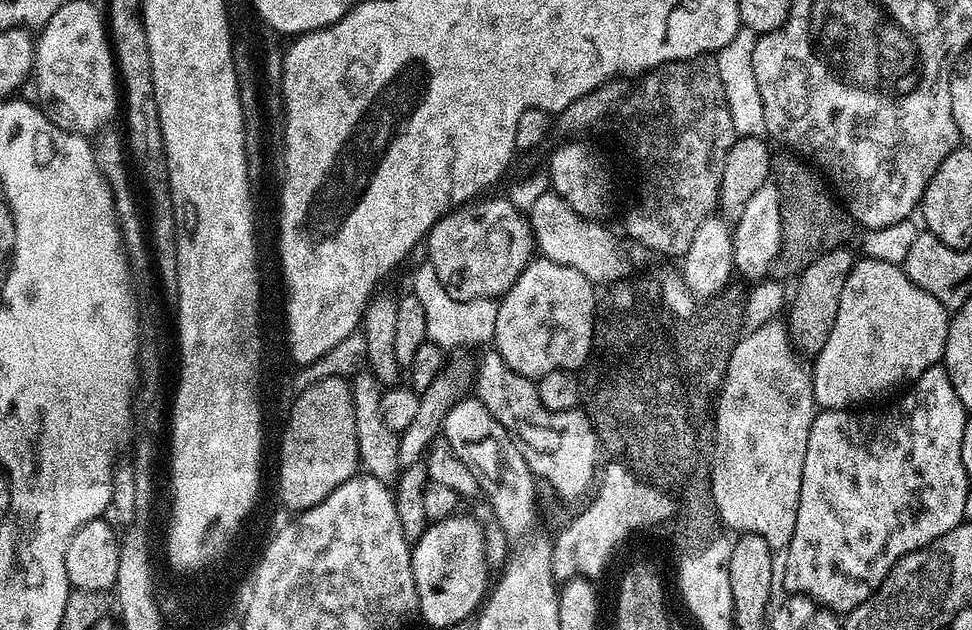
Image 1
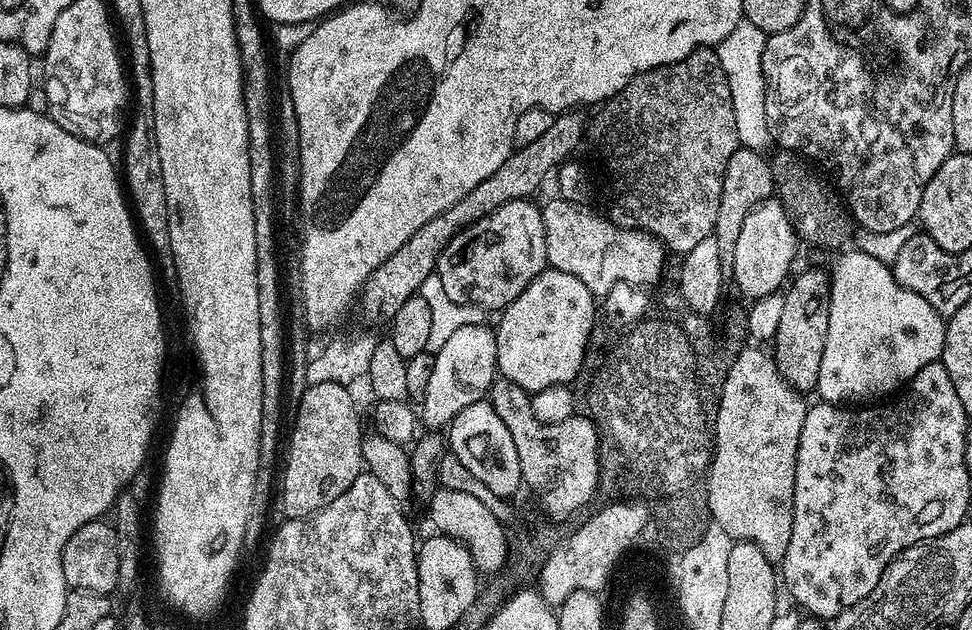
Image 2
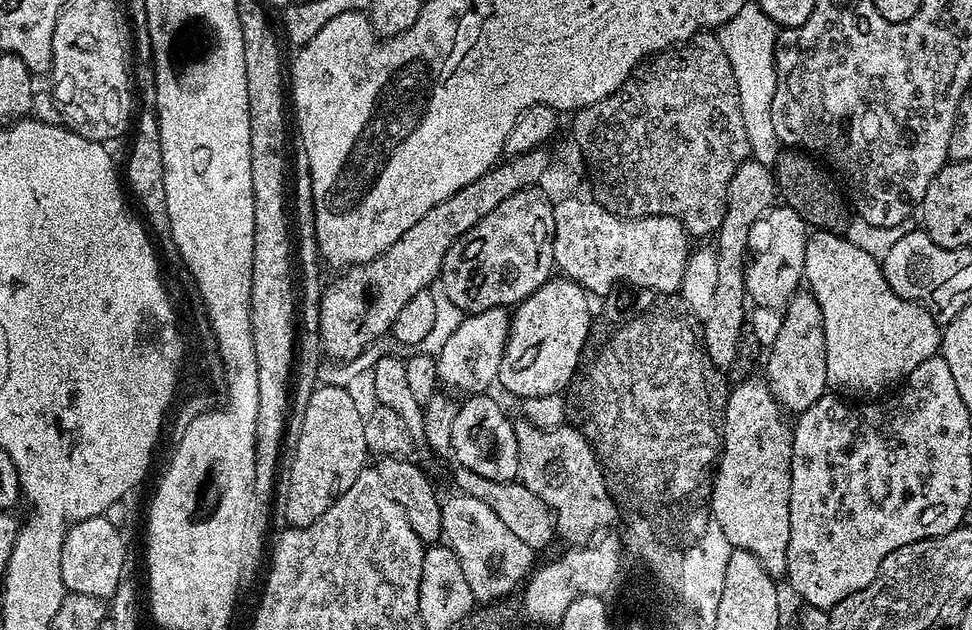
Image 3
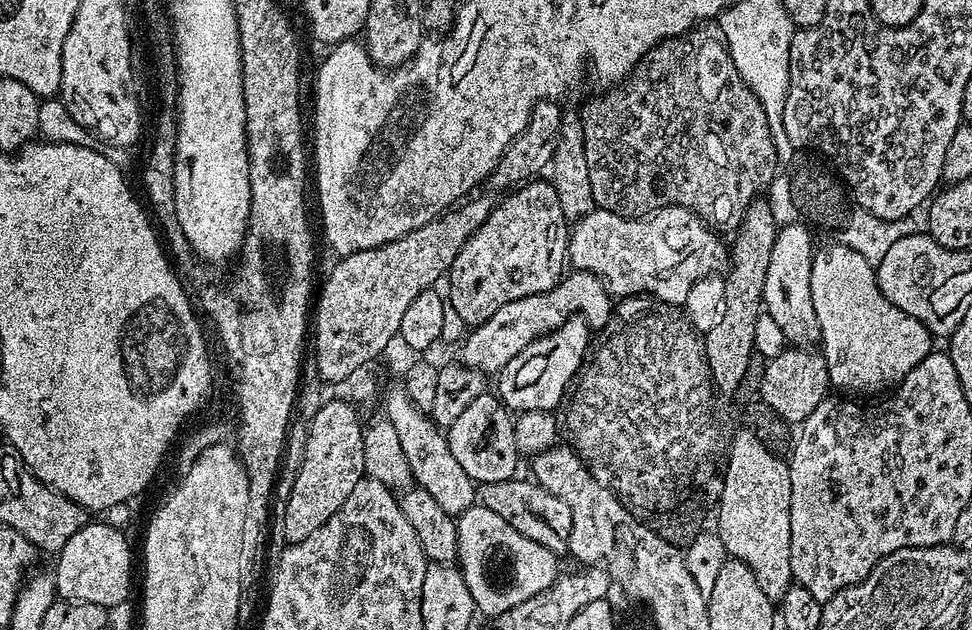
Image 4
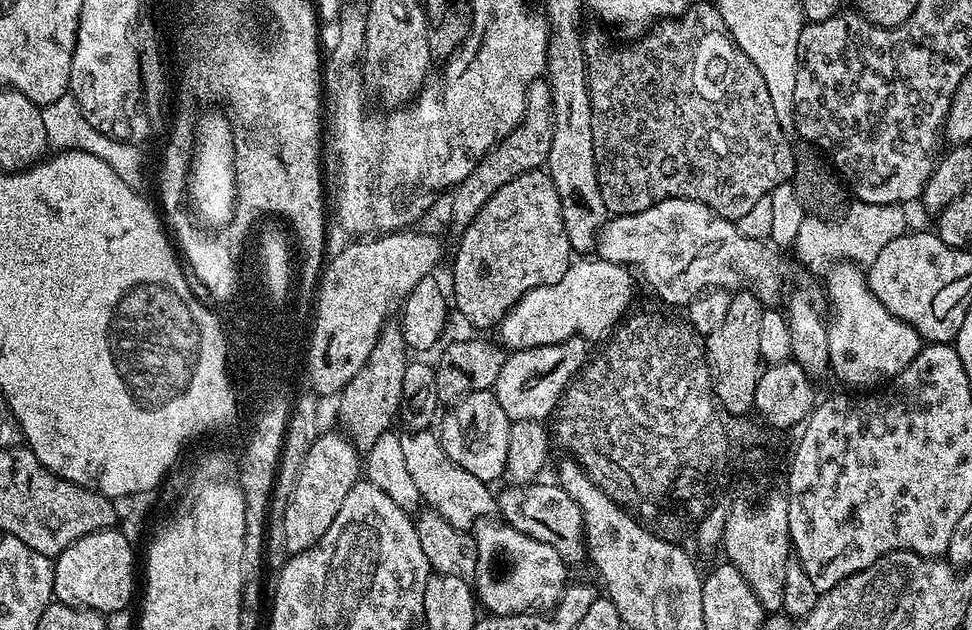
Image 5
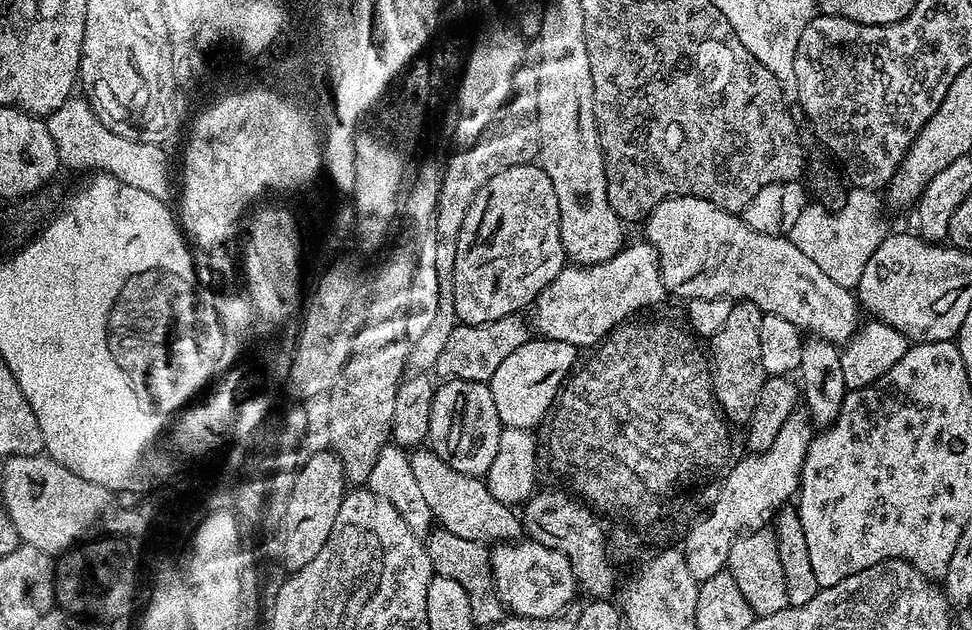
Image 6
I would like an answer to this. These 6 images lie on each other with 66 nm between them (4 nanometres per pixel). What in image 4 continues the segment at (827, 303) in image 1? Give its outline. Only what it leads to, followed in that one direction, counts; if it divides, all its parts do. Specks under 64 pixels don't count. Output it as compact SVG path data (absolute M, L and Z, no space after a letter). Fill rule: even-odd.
M788 346L782 354L767 361L758 376L758 396L772 412L777 412L788 424L799 426L804 423L830 392L828 383L828 367L824 361L824 353L808 346ZM816 351L816 352L812 352Z

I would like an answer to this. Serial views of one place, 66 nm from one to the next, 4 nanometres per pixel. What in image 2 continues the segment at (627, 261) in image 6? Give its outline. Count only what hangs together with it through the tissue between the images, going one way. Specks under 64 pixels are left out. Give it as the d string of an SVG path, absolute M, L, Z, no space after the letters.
M487 323L462 326L452 337L434 354L434 370L430 373L430 383L426 385L424 399L419 401L418 416L423 427L428 430L444 430L452 423L452 420L466 406L474 406L474 402L485 399L489 395L494 383L493 377L488 377L488 368L496 368L496 334Z

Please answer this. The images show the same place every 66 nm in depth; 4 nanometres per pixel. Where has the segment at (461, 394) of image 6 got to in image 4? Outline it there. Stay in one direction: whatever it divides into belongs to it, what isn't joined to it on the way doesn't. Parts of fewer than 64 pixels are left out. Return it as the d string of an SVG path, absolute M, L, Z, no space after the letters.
M485 394L474 398L474 402L470 402L470 406L466 406L454 424L447 428L446 435L454 458L477 485L502 482L517 475L516 425L509 409L501 404L499 395Z

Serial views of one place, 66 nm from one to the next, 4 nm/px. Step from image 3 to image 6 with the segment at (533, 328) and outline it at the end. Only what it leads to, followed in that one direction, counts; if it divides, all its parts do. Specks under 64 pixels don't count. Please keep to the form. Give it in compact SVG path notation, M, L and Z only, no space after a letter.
M529 338L498 370L494 370L490 387L494 394L494 406L498 406L498 418L506 428L535 429L541 423L540 413L547 408L552 392L556 389L564 369L571 364L572 348L566 342Z

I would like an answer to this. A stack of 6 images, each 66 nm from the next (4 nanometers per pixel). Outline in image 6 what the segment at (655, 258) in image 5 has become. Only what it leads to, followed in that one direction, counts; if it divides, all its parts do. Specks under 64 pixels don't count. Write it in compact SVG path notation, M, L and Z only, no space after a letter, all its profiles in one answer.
M672 196L670 199L661 202L653 212L648 213L644 226L644 232L648 235L645 236L647 243L654 245L656 252L660 255L660 273L664 279L665 289L673 297L679 298L684 302L694 298L727 298L733 302L749 300L754 302L754 306L758 306L761 312L778 314L778 318L787 318L789 322L794 322L800 329L805 333L811 334L815 339L828 340L837 346L843 346L853 339L862 323L862 308L858 303L857 297L853 295L849 288L838 285L825 271L821 271L821 267L814 263L813 259L806 258L805 254L802 254L801 250L794 246L794 243L788 239L787 235L759 233L758 230L752 229L737 213L728 212L725 208L719 208L714 202L703 200L697 196Z

